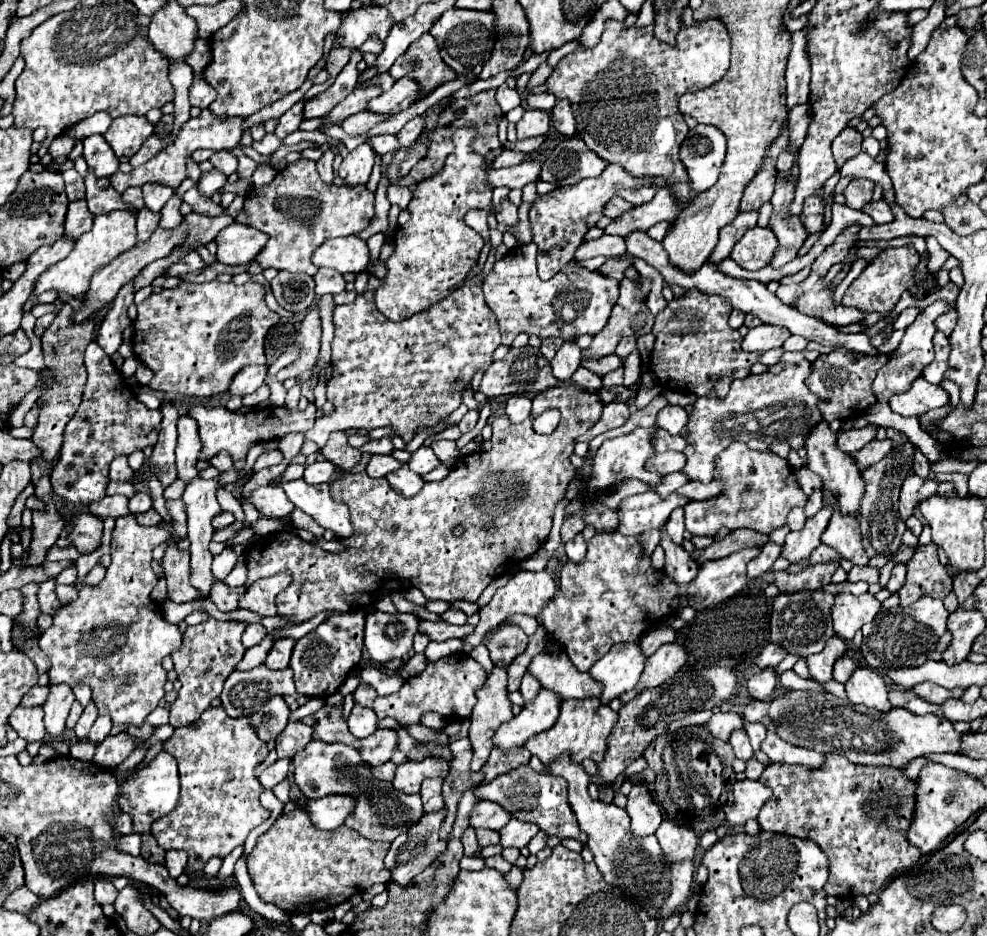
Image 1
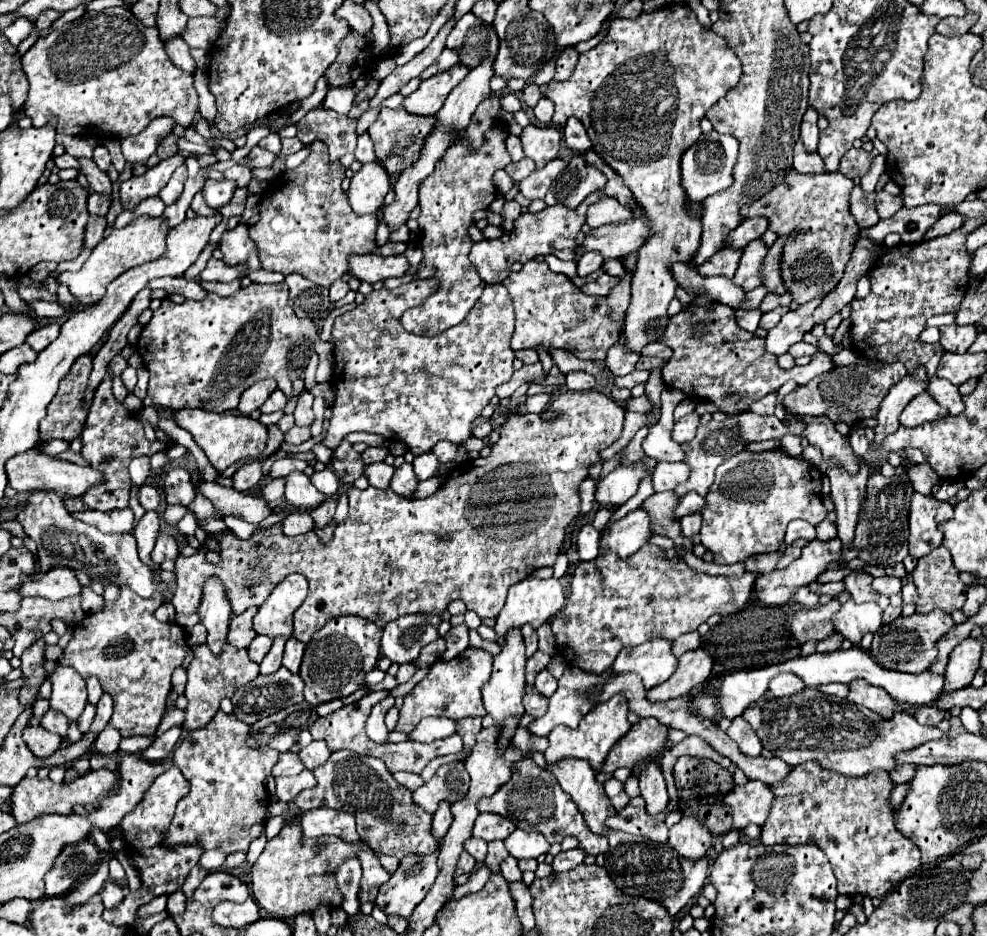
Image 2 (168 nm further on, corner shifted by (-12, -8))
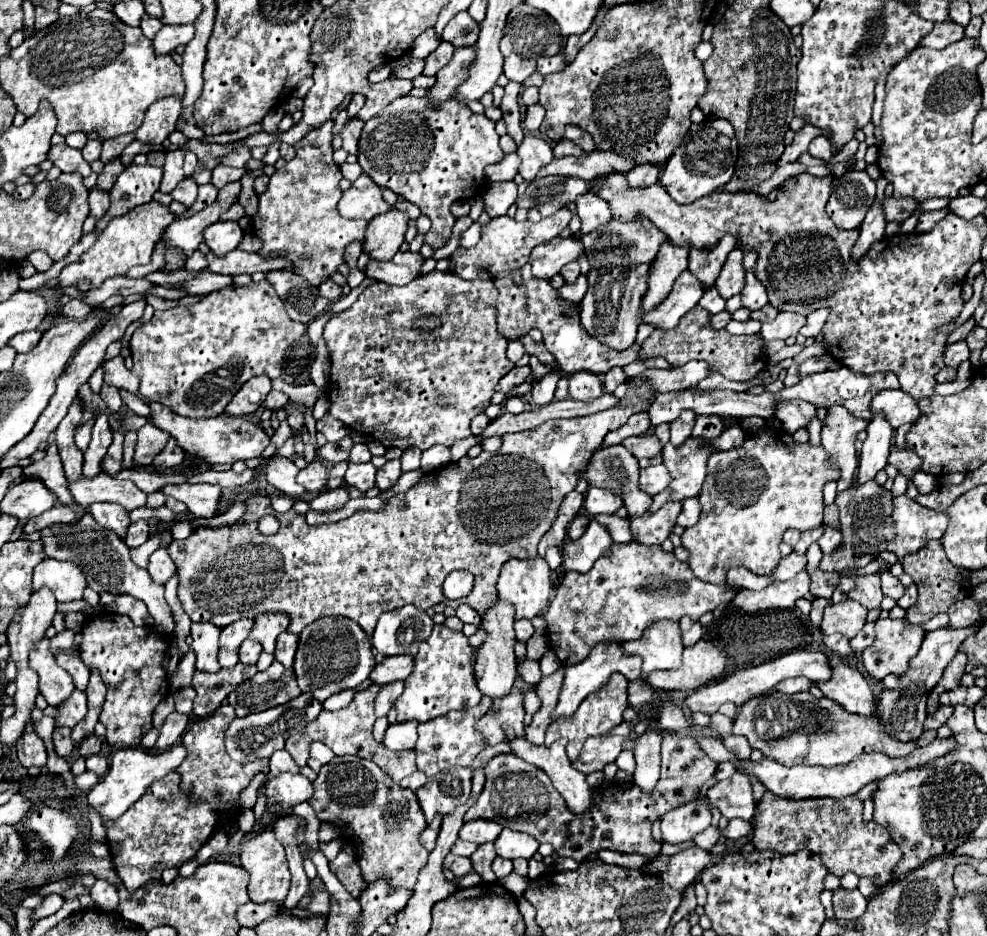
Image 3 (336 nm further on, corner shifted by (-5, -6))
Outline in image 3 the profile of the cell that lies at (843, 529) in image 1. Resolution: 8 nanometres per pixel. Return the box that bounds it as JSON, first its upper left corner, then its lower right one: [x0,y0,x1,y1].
[822,406,868,492]

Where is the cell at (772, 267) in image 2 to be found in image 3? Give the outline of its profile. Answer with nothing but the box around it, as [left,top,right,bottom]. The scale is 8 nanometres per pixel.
[742,270,768,310]

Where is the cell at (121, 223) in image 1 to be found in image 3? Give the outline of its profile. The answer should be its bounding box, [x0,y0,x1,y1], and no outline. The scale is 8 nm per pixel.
[60,202,176,288]

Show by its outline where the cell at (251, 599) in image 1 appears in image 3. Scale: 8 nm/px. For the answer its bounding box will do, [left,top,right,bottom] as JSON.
[250,612,290,652]

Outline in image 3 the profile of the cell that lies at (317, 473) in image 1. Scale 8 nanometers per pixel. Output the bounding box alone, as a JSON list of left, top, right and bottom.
[298,460,328,492]

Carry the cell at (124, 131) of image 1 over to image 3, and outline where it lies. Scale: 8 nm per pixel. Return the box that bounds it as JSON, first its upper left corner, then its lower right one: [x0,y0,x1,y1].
[136,98,182,144]

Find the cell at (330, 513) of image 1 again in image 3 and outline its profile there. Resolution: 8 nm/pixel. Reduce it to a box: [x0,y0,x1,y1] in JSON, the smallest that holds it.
[266,456,306,500]

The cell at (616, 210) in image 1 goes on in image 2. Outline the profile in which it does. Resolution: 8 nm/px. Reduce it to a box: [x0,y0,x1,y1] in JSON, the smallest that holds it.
[587,196,631,228]

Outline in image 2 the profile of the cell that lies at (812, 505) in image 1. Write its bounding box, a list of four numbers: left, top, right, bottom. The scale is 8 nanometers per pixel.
[817,512,837,540]

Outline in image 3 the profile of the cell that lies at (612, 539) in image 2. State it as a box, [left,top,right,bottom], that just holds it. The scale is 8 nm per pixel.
[562,518,612,572]

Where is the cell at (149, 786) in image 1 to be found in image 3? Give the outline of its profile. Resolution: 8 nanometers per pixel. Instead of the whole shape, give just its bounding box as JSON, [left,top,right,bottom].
[104,772,216,894]

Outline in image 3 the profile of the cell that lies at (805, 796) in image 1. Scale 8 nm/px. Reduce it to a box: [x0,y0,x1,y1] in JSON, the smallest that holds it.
[752,790,902,888]

